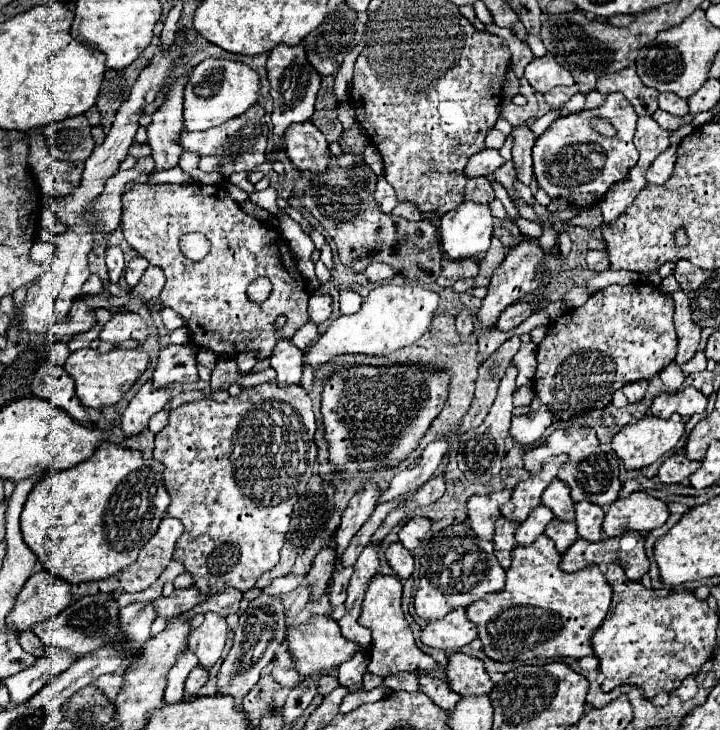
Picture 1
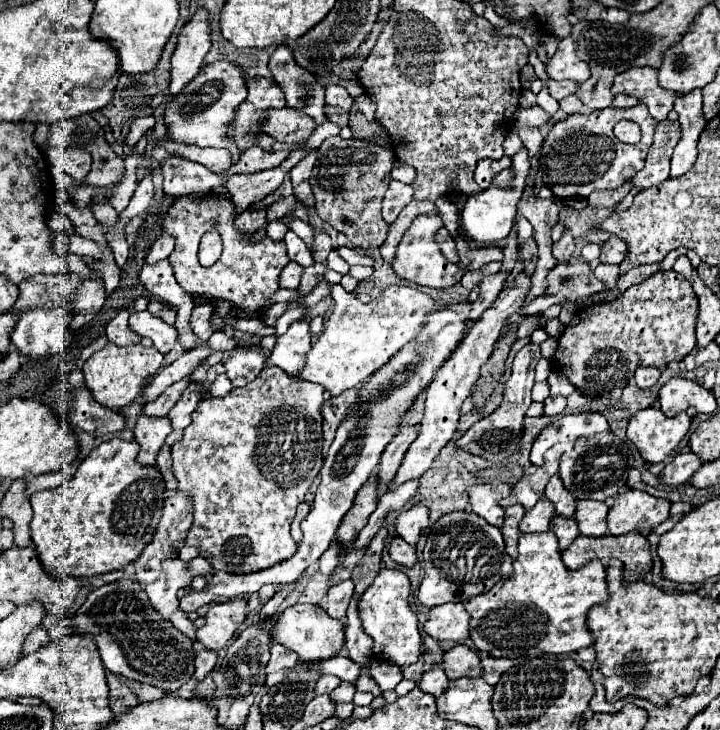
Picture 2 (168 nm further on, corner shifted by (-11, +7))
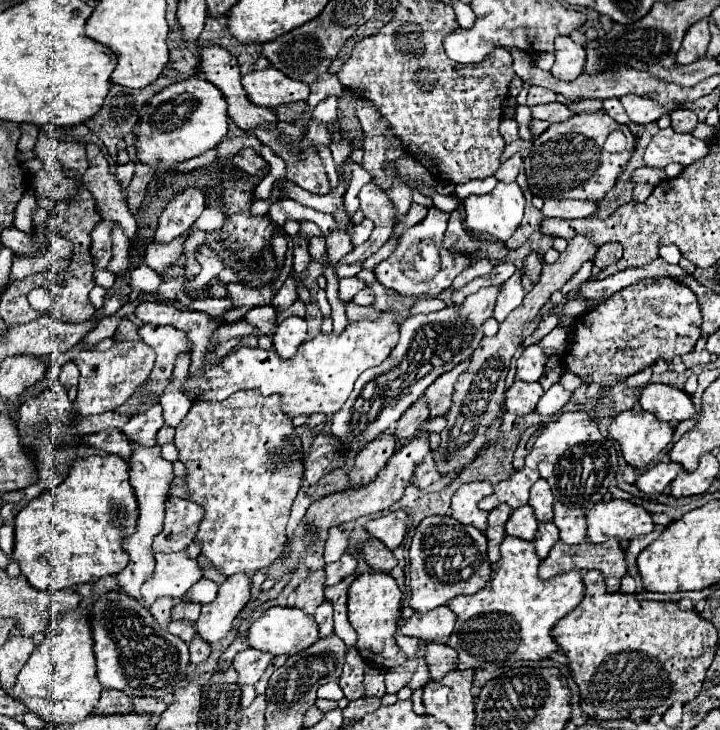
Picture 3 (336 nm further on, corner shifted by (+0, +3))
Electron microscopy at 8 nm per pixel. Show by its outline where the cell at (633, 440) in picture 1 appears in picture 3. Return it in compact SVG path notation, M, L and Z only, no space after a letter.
M622 411L608 425L608 433L620 443L626 463L636 469L646 469L672 439L672 427L648 411Z

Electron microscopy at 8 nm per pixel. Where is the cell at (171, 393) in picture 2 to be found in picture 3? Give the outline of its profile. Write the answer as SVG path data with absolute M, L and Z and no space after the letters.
M152 405L148 407L146 413L142 415L134 415L124 427L122 433L144 447L154 447L156 445L156 433L160 431L160 427L164 425L164 417L162 417L162 407L160 405Z

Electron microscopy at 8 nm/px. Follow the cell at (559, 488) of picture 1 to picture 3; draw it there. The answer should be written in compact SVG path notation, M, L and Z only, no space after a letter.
M538 479L530 487L530 501L528 505L534 509L534 515L538 521L552 521L552 505L554 505L554 495L544 479Z

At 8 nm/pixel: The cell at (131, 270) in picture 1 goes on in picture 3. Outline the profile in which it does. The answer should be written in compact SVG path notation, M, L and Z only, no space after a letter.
M188 187L180 191L162 211L160 223L156 229L156 243L168 243L182 233L186 233L192 223L200 217L200 213L206 209L204 193L198 187Z

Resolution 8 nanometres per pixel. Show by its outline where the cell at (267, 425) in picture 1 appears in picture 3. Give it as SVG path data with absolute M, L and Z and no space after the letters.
M238 391L222 403L194 403L182 423L176 427L174 445L178 447L180 461L188 471L190 501L204 507L204 521L196 541L202 543L202 553L226 577L238 571L256 573L282 557L286 543L286 523L296 493L302 487L302 445L294 433L292 419L280 413L280 397L260 397L260 393Z

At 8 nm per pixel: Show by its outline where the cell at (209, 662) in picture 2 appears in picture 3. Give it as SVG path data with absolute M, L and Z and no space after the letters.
M194 635L192 643L188 647L190 647L190 663L192 665L202 663L210 655L210 645L204 639L200 639L200 635Z

